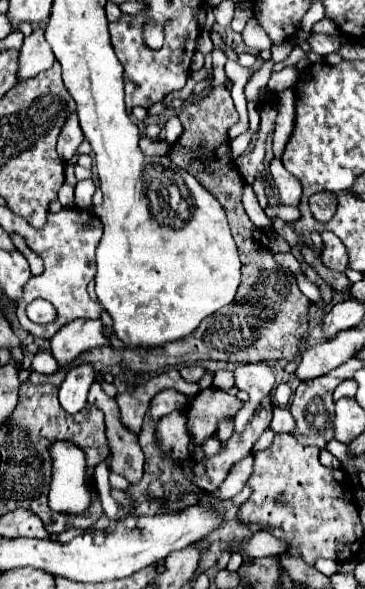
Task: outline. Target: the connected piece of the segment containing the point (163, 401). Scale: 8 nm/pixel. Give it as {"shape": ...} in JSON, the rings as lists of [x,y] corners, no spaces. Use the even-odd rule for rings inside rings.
{"shape":[[[164,389],[162,393],[158,393],[152,401],[150,401],[150,417],[154,421],[154,425],[160,421],[160,417],[169,412],[178,410],[187,405],[187,399],[184,394],[174,391],[174,389]]]}

